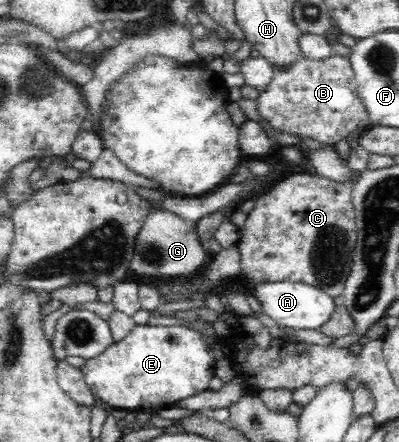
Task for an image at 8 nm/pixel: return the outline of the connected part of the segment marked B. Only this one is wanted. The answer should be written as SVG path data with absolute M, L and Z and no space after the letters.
M329 55L325 59L296 59L296 62L288 67L275 68L275 77L267 90L261 93L257 100L257 111L261 117L279 132L287 132L297 137L307 137L323 145L334 146L352 133L361 129L360 135L371 130L368 114L359 95L356 94L356 83L354 82L354 71L348 56Z

